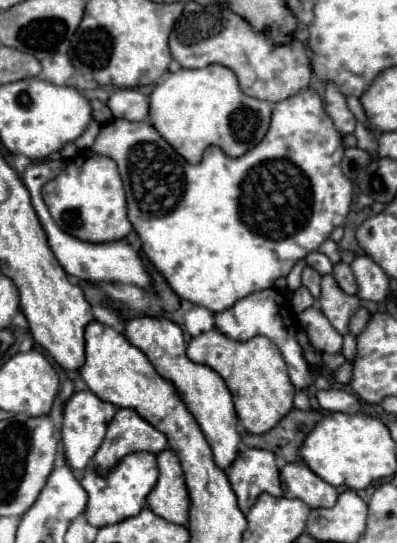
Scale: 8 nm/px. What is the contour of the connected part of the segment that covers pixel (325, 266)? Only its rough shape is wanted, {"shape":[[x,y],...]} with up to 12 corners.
{"shape":[[321,251],[305,257],[307,265],[321,275],[333,271],[333,263]]}

